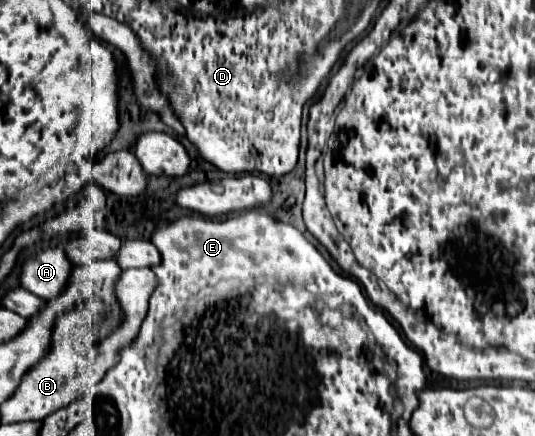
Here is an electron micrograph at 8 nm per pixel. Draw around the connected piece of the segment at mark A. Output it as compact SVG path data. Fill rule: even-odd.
M43 248L21 264L19 284L39 298L55 298L67 284L71 262L59 248Z

